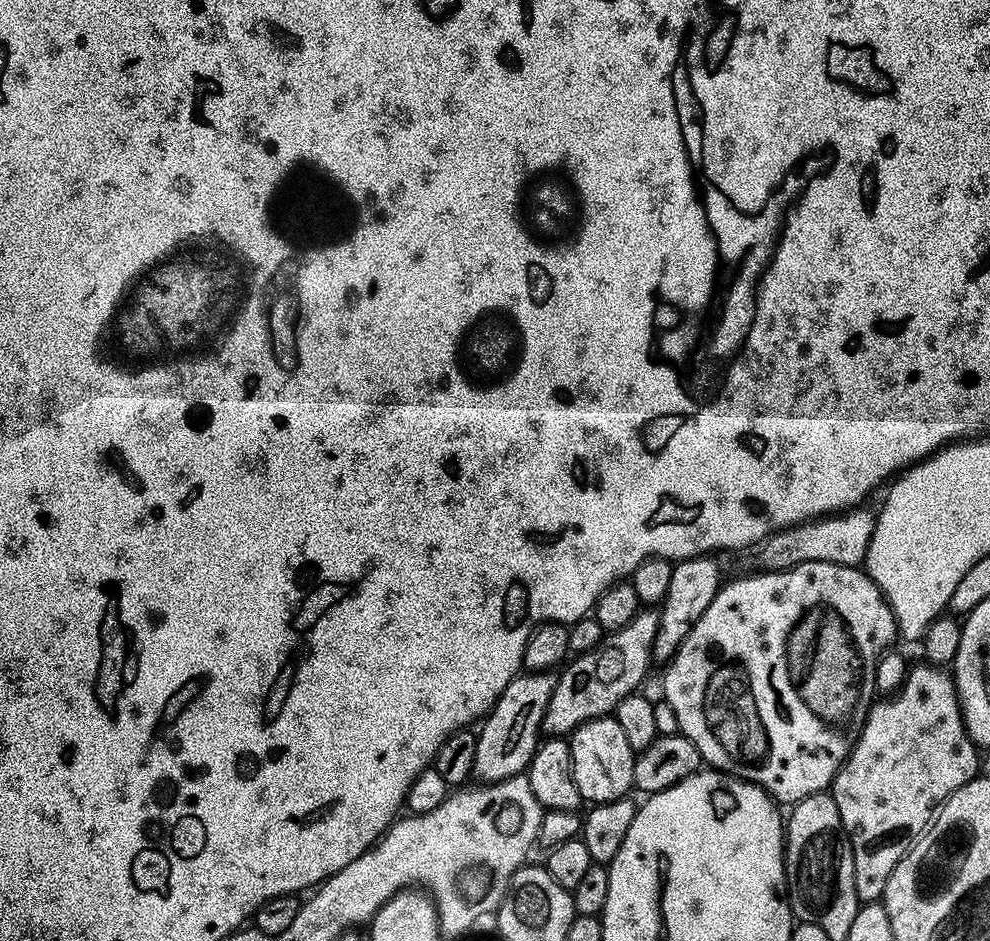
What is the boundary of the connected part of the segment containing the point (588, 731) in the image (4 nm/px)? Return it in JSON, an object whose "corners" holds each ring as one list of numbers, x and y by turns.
{"corners":[[615,715,594,718,580,724,570,733,572,773,580,791,580,799,592,804,605,804,620,796,628,796,633,787,634,762,637,753,626,739,626,730,618,726]]}

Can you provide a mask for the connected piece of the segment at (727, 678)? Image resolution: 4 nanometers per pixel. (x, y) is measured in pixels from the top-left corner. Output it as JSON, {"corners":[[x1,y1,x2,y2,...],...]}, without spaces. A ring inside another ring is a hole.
{"corners":[[808,561,805,564,786,568,782,572,765,572,756,570,753,576,744,576,741,580,732,580,721,587,720,593,706,606,706,614,694,622,690,634,678,646,672,659,667,661,664,672,663,699,674,710,678,718,680,732,698,746,701,761,717,772,727,772,751,784,763,788,773,800,784,806,791,806,796,801,815,792,823,792,840,773,840,766,852,753,852,747,860,736,869,710,872,709,877,695,875,682,876,667,881,656,893,647,898,640,896,616,888,605,888,599,878,590,878,586,868,576,863,567,838,565,828,561]]}

